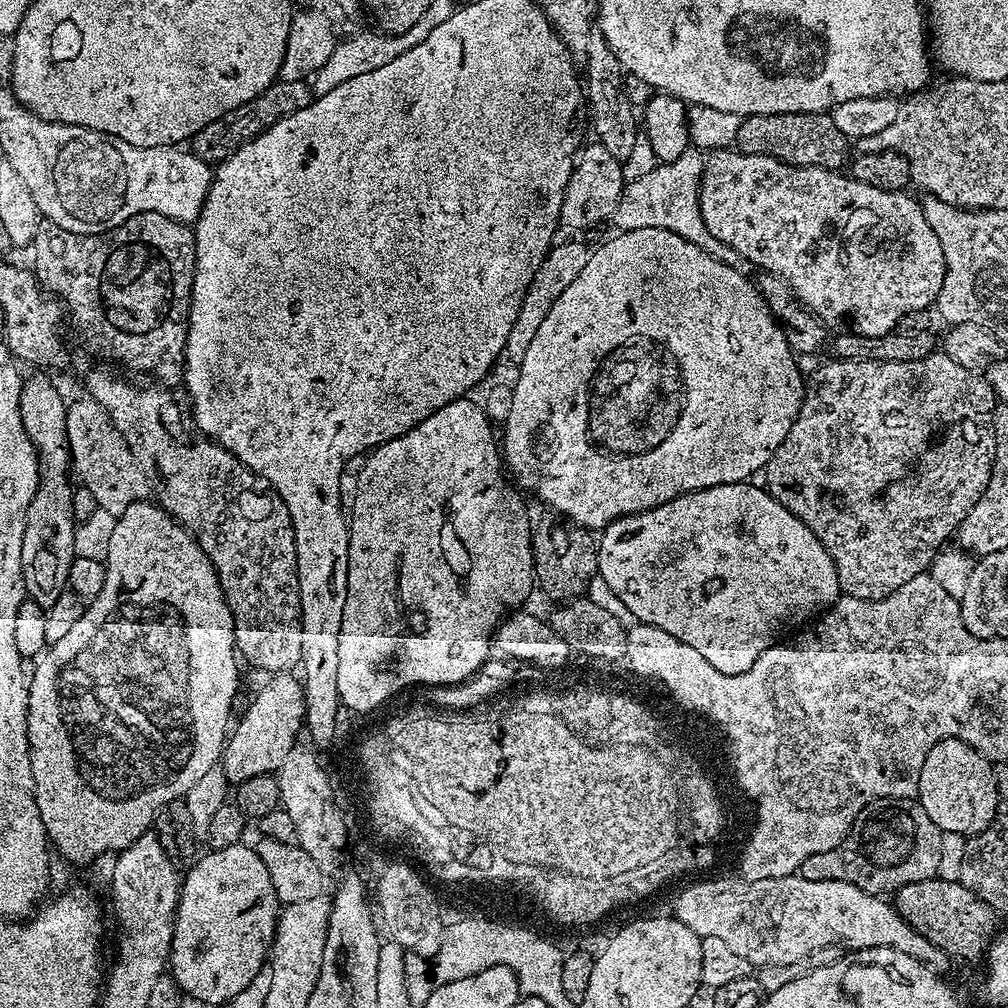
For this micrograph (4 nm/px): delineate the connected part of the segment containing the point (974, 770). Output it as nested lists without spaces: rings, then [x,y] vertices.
[[[943,740],[926,754],[926,762],[922,762],[922,770],[918,774],[918,786],[915,799],[919,800],[922,810],[938,826],[941,832],[953,832],[964,837],[976,836],[990,826],[996,817],[996,807],[1000,791],[996,789],[996,773],[987,756],[983,756],[976,749],[961,740]]]

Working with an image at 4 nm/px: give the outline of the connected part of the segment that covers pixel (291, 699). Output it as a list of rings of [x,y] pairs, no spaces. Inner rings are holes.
[[[282,672],[271,677],[269,684],[260,688],[256,701],[249,706],[244,717],[235,721],[230,735],[224,745],[222,753],[222,767],[229,785],[235,786],[255,776],[274,774],[286,762],[286,754],[290,754],[292,748],[297,747],[296,735],[302,732],[304,723],[304,686],[299,675],[292,672]]]

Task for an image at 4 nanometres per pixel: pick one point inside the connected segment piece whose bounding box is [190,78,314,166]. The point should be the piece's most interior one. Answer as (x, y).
(214, 143)

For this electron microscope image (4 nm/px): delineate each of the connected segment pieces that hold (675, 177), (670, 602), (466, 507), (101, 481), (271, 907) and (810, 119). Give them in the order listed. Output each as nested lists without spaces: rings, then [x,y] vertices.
[[[689,150],[682,153],[672,164],[657,163],[656,168],[654,168],[650,174],[645,175],[643,178],[638,178],[637,181],[625,183],[624,193],[621,194],[620,201],[616,207],[614,224],[617,225],[615,227],[622,232],[629,232],[630,230],[650,230],[651,228],[670,230],[674,234],[686,238],[686,242],[694,242],[694,246],[698,246],[718,262],[730,266],[730,270],[738,270],[738,274],[749,278],[755,277],[758,270],[754,266],[754,262],[742,258],[742,254],[738,254],[738,250],[730,250],[730,246],[718,242],[718,238],[714,238],[714,234],[710,234],[710,230],[706,230],[706,222],[702,222],[700,179],[704,173],[704,162],[705,157],[701,155],[699,151]]]
[[[755,483],[723,484],[713,488],[703,488],[697,492],[687,492],[684,496],[674,498],[657,508],[645,512],[635,512],[632,516],[623,516],[607,524],[598,536],[598,551],[596,567],[598,575],[606,582],[610,590],[622,600],[626,610],[634,614],[637,622],[658,626],[658,630],[666,630],[666,634],[674,634],[678,642],[686,642],[686,646],[694,646],[714,670],[722,670],[722,674],[742,674],[758,662],[758,658],[773,643],[781,639],[780,636],[791,624],[800,624],[803,620],[811,621],[821,613],[832,607],[840,599],[840,583],[834,562],[830,554],[822,546],[822,542],[811,532],[786,506],[782,506],[763,487],[755,488]]]
[[[461,398],[442,406],[442,410],[434,410],[434,414],[430,414],[430,418],[423,420],[418,427],[390,442],[379,444],[363,457],[364,465],[356,476],[356,493],[352,496],[352,504],[350,500],[348,589],[346,607],[342,609],[342,630],[338,633],[338,694],[341,705],[354,714],[374,711],[379,704],[386,703],[395,692],[400,692],[403,688],[464,682],[490,658],[490,641],[505,615],[500,604],[515,609],[520,606],[515,604],[522,603],[527,598],[528,591],[534,588],[533,525],[528,524],[524,500],[519,496],[521,493],[509,483],[502,471],[502,452],[497,437],[496,440],[492,437],[492,431],[494,425],[481,410],[479,403],[472,398]]]
[[[83,399],[76,405],[73,403],[68,410],[68,447],[72,454],[72,468],[77,477],[81,476],[82,484],[90,488],[99,507],[121,516],[130,505],[149,499],[150,485],[106,410],[94,399]]]
[[[241,842],[234,846],[205,851],[205,856],[203,853],[187,869],[187,872],[189,871],[188,876],[186,872],[180,886],[180,901],[176,907],[176,925],[174,926],[174,934],[172,935],[170,975],[176,981],[177,987],[185,997],[193,996],[194,999],[201,1000],[204,1004],[223,1006],[226,1002],[230,1002],[230,998],[242,994],[242,990],[246,990],[246,986],[250,986],[250,982],[254,982],[254,974],[258,974],[266,966],[266,961],[269,959],[272,950],[272,940],[276,937],[278,901],[274,894],[274,882],[270,882],[270,874],[266,874],[266,866],[262,866],[262,858],[258,858],[255,847],[248,845],[247,848],[246,845],[247,843]]]
[[[799,112],[798,114],[772,114],[750,116],[741,123],[734,144],[746,154],[773,156],[787,164],[805,168],[830,168],[840,170],[849,163],[850,140],[839,132],[831,115],[823,112]]]

